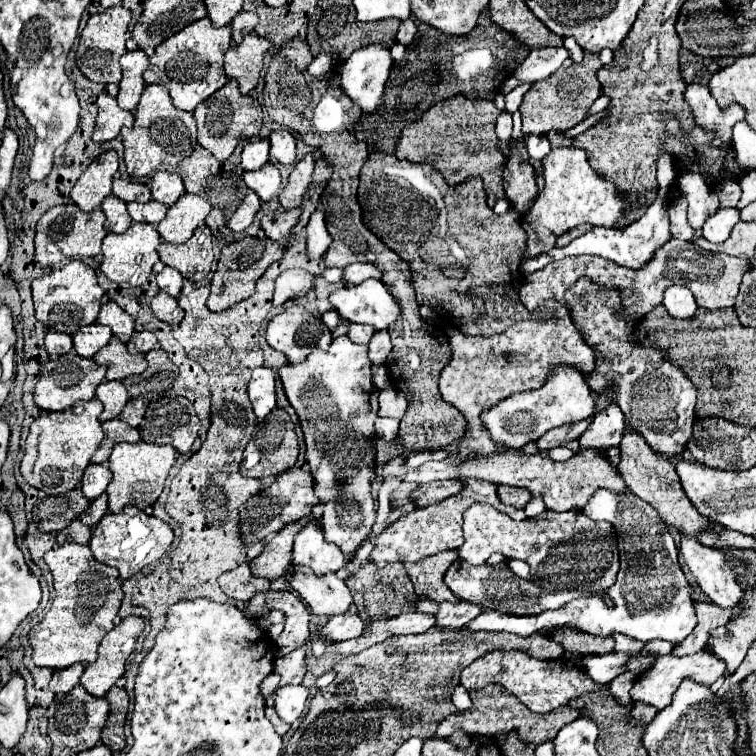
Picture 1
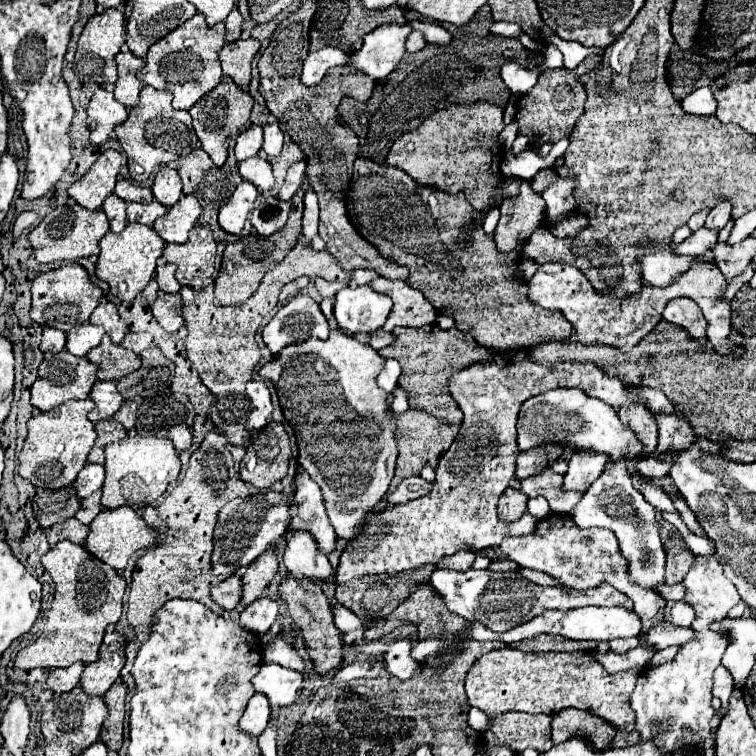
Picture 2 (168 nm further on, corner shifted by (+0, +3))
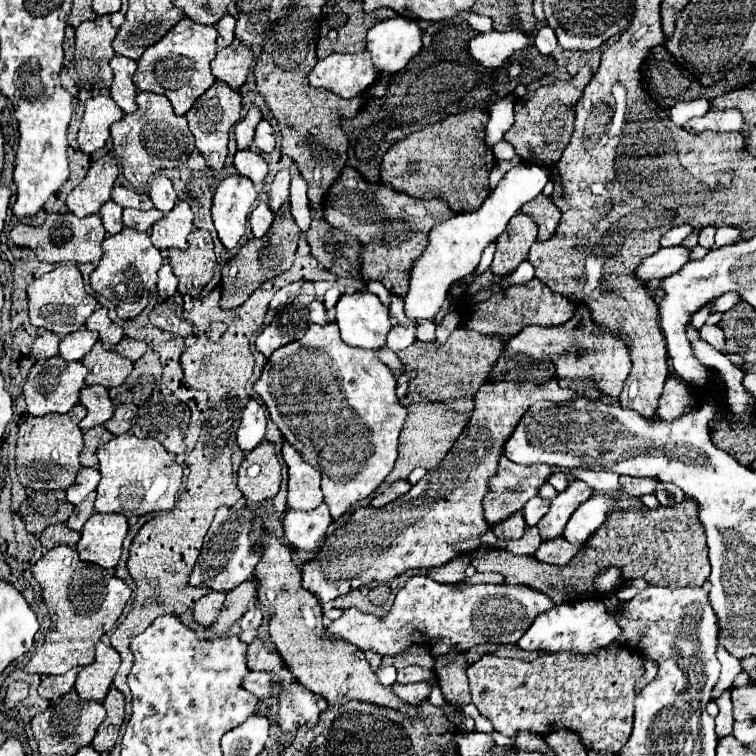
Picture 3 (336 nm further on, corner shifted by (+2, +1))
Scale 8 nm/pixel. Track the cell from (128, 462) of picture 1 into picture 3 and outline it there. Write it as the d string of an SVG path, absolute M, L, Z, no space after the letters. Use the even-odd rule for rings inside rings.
M123 433L101 445L97 451L101 483L97 487L95 511L99 513L123 513L145 515L151 511L167 511L175 505L175 495L181 485L183 469L173 455L157 439L139 439Z

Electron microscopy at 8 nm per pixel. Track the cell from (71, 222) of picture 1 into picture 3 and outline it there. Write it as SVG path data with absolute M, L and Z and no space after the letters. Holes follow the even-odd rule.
M51 213L39 227L23 223L15 225L9 233L9 239L19 247L29 247L43 263L97 263L103 253L101 241L105 239L105 229L99 215L77 217L73 213Z

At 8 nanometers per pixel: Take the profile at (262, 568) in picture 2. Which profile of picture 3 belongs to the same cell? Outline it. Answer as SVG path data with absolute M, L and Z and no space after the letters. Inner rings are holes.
M251 577L245 583L237 585L233 591L227 593L227 599L223 603L221 615L217 617L217 621L211 625L211 631L215 635L225 635L231 625L249 609L249 601L257 597L257 579Z

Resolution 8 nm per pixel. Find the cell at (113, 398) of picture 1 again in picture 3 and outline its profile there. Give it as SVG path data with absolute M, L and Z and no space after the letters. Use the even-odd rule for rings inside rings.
M85 385L79 401L81 401L81 405L87 407L87 415L79 423L79 427L83 431L91 429L93 425L103 425L115 411L109 391L103 385Z

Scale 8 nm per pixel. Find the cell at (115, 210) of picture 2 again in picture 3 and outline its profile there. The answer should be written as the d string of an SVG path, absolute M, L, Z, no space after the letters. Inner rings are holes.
M107 201L107 203L101 207L99 215L101 215L101 219L103 219L103 225L105 225L107 233L119 233L119 231L125 227L125 225L123 225L123 219L121 219L121 211L123 211L123 207L117 205L115 201Z

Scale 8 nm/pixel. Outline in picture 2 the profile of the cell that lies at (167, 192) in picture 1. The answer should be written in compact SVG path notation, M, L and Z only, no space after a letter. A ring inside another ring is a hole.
M161 167L159 173L155 175L153 187L151 187L155 199L165 205L165 207L173 207L179 197L181 197L181 179L179 173L171 167Z

